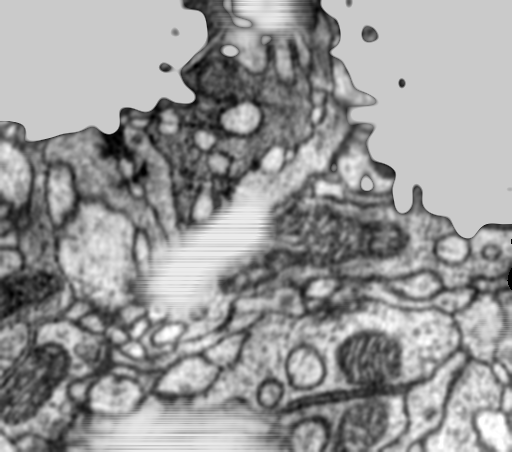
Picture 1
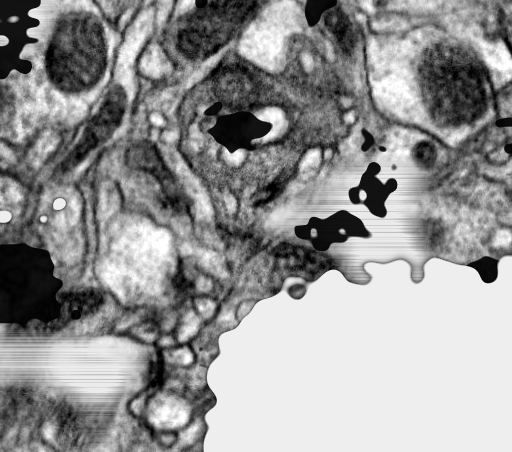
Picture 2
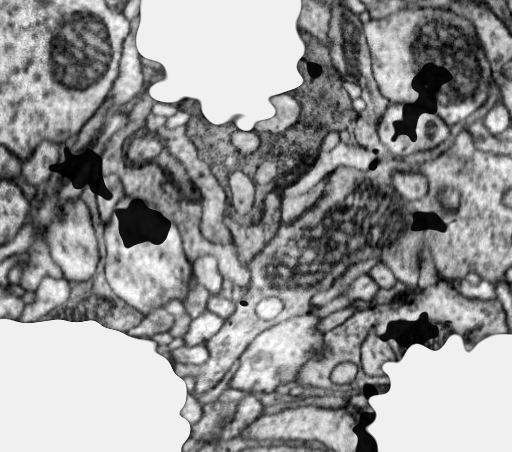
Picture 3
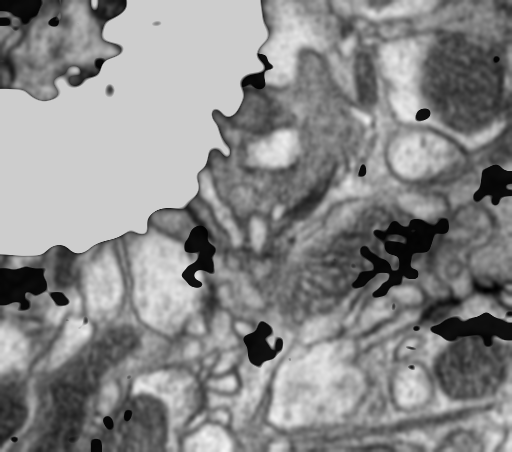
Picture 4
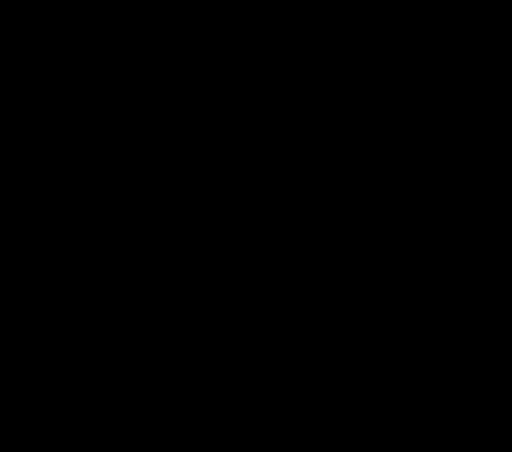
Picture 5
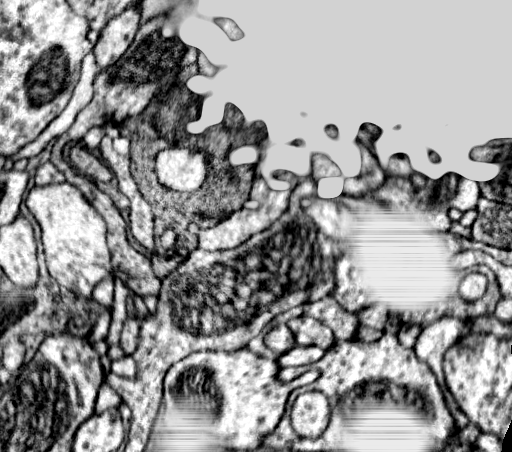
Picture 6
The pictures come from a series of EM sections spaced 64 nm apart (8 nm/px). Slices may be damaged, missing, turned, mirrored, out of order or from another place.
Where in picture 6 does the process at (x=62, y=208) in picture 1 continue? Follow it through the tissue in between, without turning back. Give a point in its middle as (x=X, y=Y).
(x=49, y=175)

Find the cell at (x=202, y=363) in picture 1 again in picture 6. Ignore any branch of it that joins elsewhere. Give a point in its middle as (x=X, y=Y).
(x=249, y=399)

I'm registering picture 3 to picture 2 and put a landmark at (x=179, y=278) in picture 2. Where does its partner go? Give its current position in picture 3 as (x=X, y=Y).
(x=193, y=281)

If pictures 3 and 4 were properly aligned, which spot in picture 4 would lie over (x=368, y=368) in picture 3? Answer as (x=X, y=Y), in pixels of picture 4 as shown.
(x=398, y=398)

